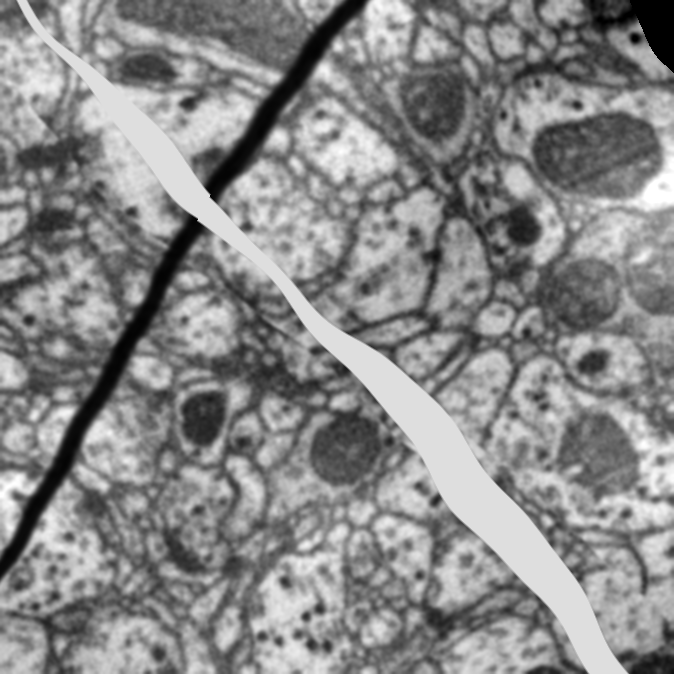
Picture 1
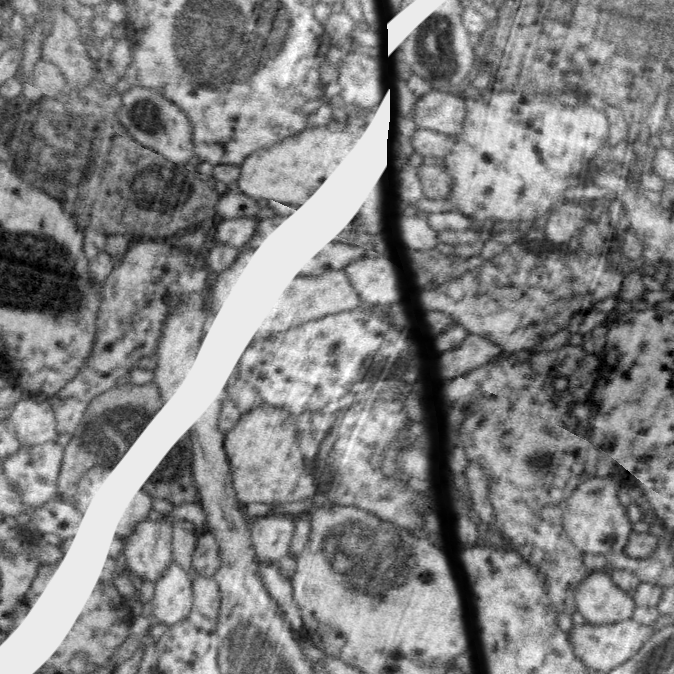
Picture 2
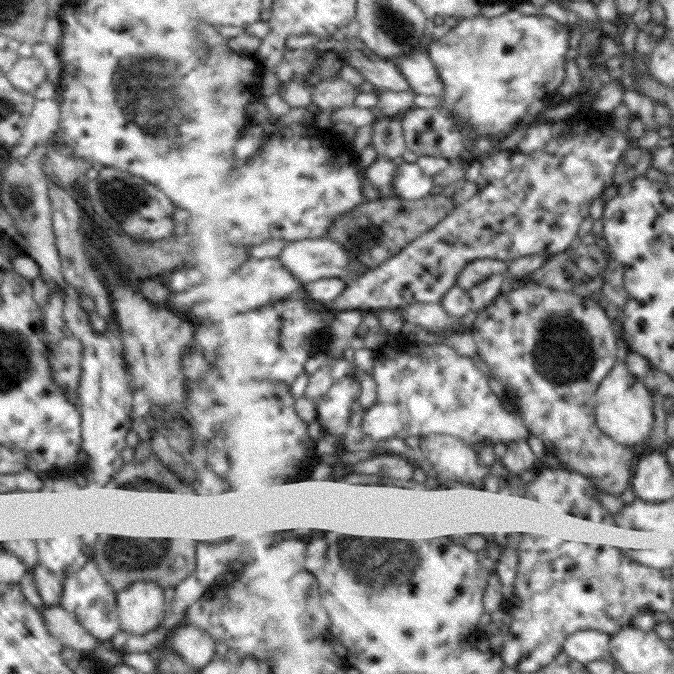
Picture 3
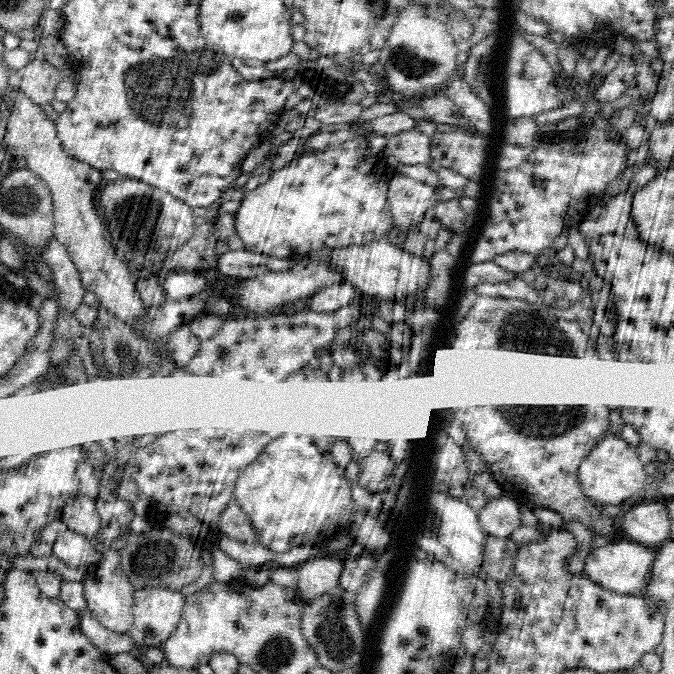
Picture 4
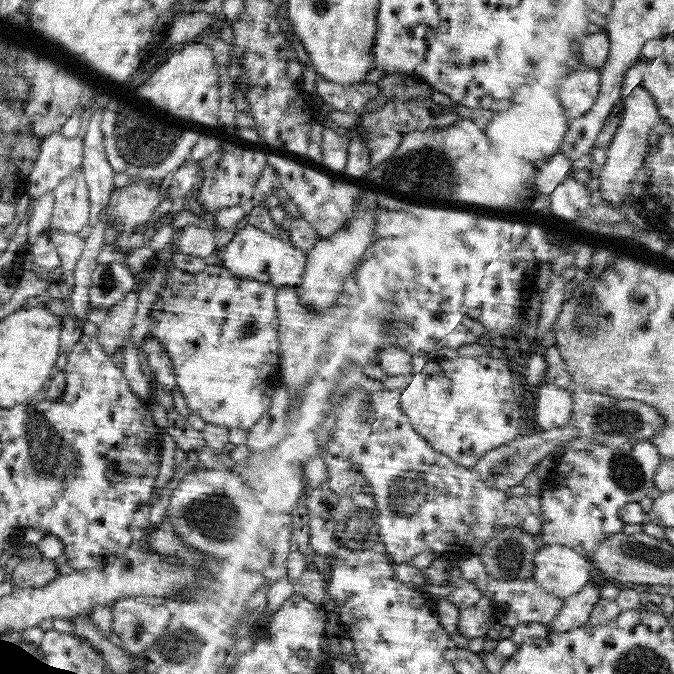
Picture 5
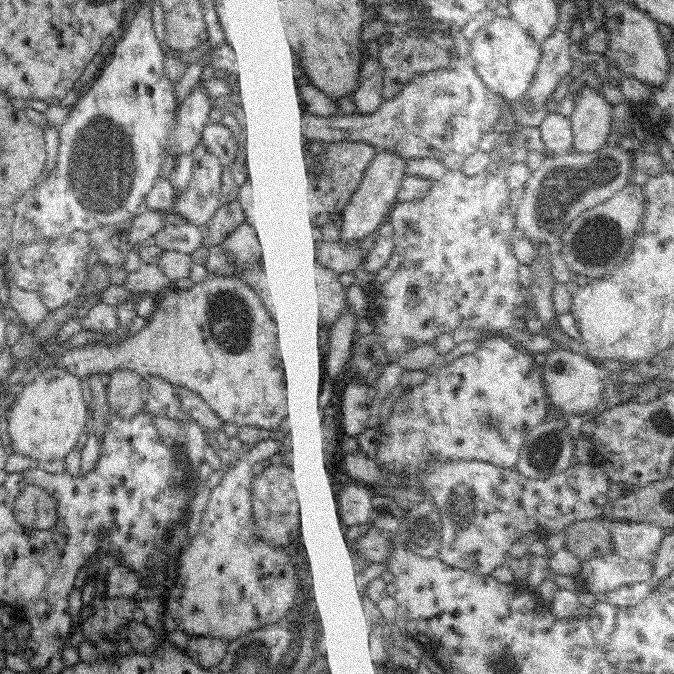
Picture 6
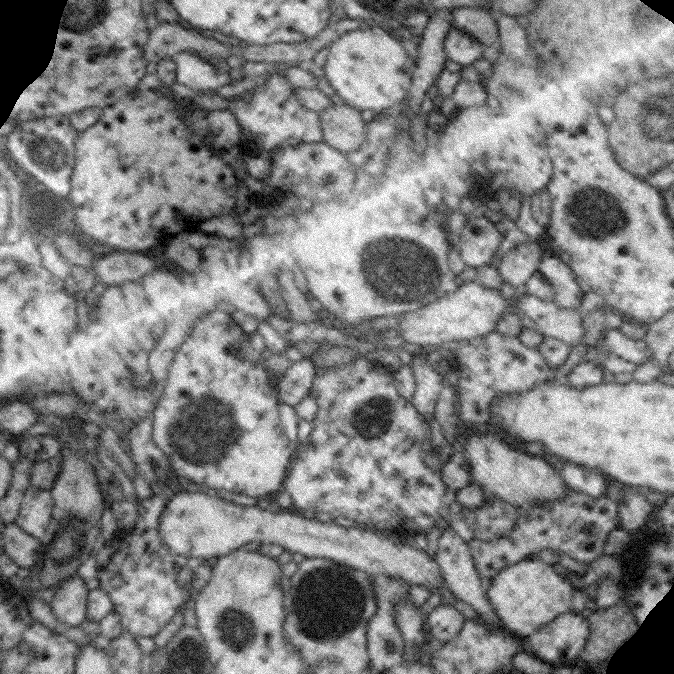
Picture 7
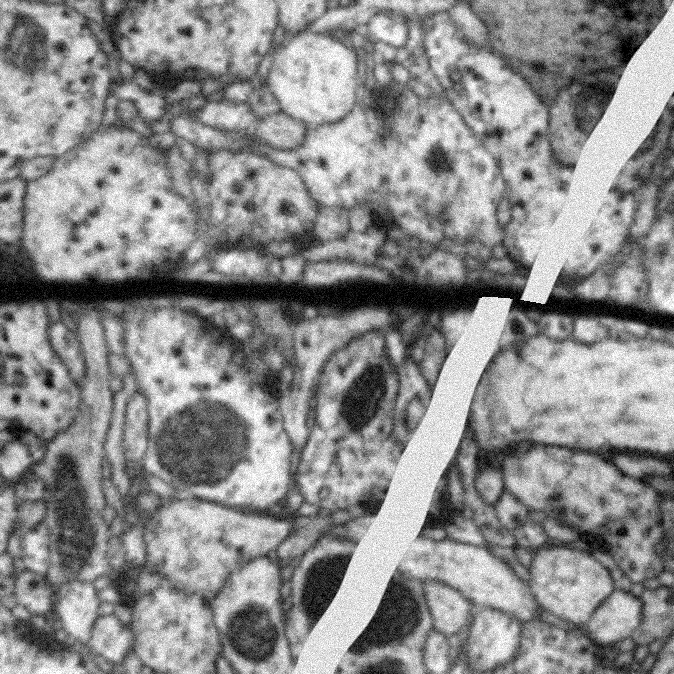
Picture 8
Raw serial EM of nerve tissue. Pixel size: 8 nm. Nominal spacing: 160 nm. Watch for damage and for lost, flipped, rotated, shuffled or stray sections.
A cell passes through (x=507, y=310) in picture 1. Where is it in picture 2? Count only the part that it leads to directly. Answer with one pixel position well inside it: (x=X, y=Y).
(x=238, y=233)

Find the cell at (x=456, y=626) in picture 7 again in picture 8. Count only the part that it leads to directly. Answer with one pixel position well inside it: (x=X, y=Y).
(x=494, y=642)

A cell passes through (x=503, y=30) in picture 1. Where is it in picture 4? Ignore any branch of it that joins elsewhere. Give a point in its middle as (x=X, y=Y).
(x=72, y=548)

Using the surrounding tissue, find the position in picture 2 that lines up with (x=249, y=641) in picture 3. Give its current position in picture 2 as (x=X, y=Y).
(x=213, y=594)

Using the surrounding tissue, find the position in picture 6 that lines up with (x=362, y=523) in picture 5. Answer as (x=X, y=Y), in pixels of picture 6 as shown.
(x=413, y=539)

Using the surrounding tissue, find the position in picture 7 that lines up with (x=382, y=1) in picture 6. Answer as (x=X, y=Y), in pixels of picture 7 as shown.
(x=640, y=491)

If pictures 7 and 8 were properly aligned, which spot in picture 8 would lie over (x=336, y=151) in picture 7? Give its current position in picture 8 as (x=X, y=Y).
(x=301, y=157)

